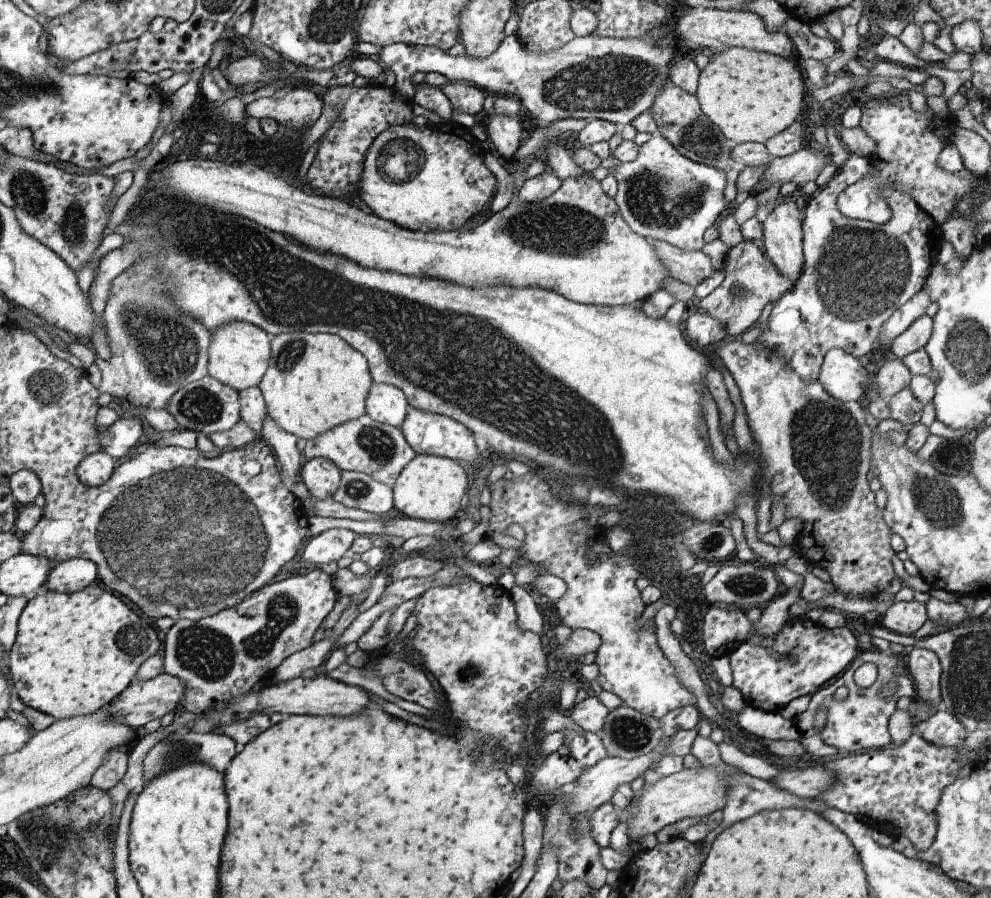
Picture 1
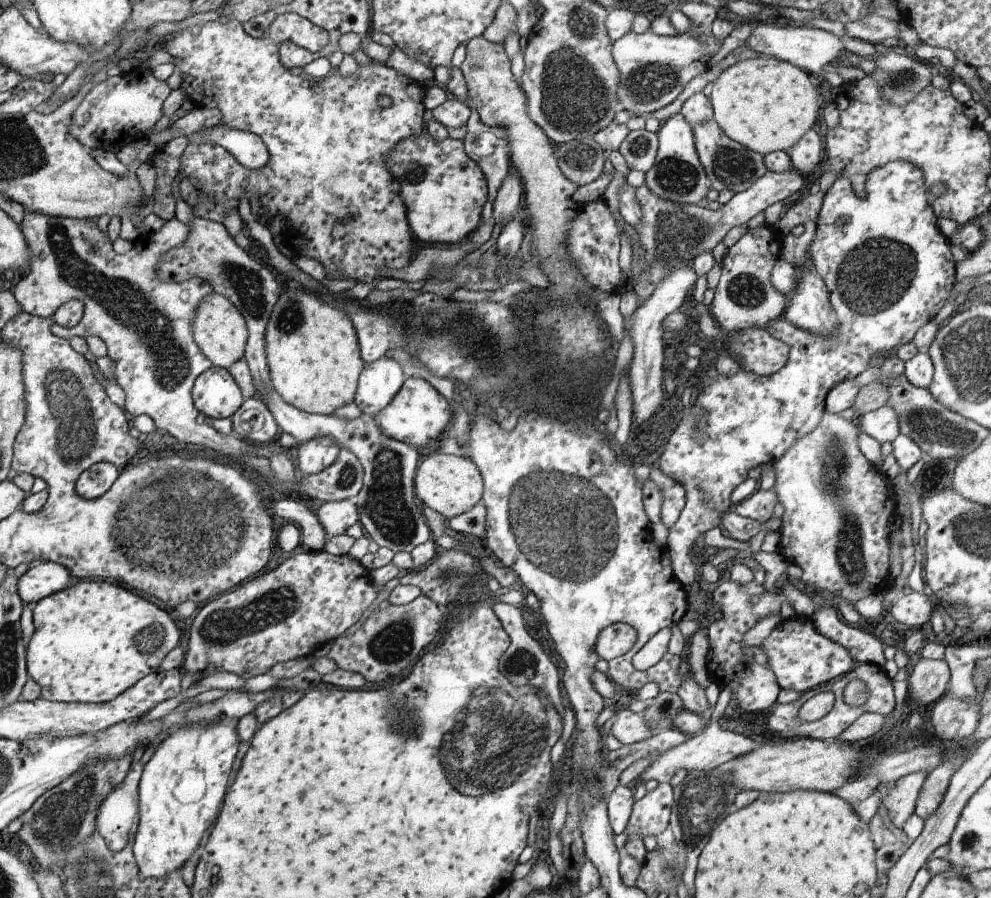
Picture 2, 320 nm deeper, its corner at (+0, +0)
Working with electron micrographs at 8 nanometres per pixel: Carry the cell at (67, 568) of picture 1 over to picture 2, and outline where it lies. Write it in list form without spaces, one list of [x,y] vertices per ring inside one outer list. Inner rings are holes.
[[[54,561],[33,564],[17,580],[19,597],[32,607],[43,598],[68,588],[70,575],[67,567]]]

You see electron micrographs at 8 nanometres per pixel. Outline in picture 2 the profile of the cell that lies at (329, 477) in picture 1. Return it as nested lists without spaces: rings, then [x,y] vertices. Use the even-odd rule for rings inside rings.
[[[316,437],[304,443],[303,445],[296,445],[298,453],[298,468],[305,474],[316,474],[321,470],[327,469],[336,458],[339,457],[340,450],[339,443],[330,437]]]

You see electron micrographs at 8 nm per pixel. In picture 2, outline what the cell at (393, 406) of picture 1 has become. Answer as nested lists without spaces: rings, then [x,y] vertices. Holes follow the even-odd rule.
[[[392,357],[379,358],[363,370],[355,403],[361,408],[364,416],[373,417],[398,394],[405,379],[406,375],[398,361]]]

